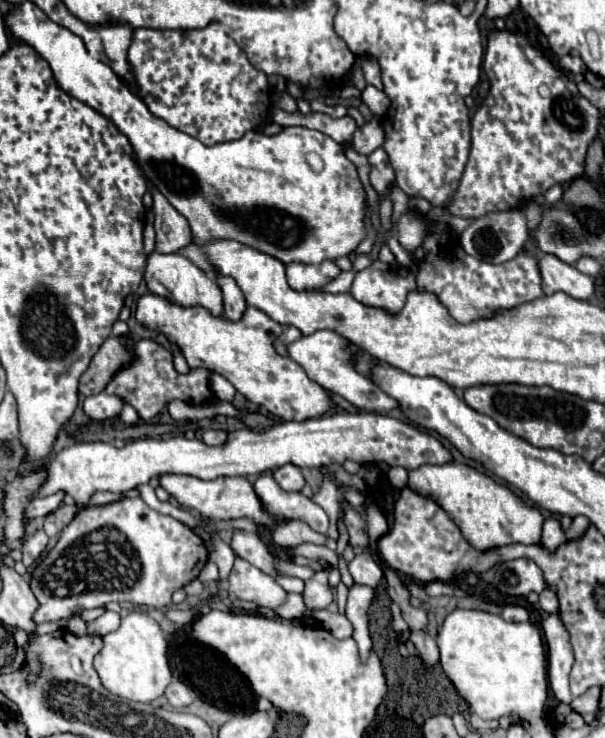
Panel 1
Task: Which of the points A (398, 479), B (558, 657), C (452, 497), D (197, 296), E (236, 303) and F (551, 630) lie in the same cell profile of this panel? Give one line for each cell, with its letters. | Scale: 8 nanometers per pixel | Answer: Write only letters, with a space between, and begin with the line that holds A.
A
B F
C
D
E

